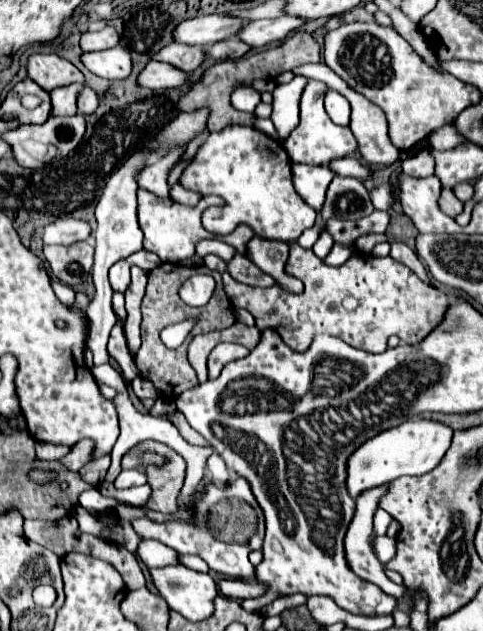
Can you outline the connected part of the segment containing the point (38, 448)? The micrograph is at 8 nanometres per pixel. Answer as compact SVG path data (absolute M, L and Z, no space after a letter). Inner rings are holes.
M36 441L35 451L38 460L60 460L62 456L68 454L68 446L54 446L54 444L44 444Z

